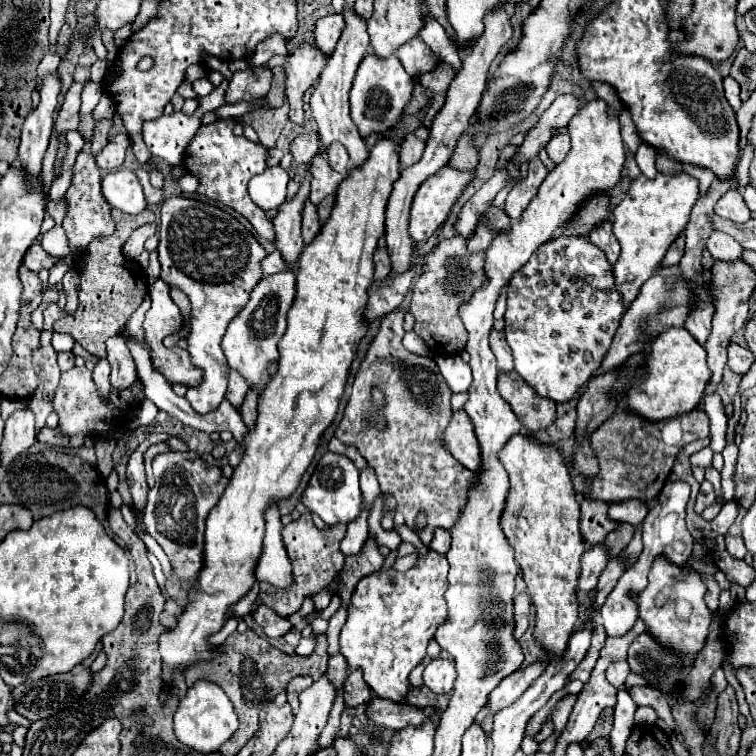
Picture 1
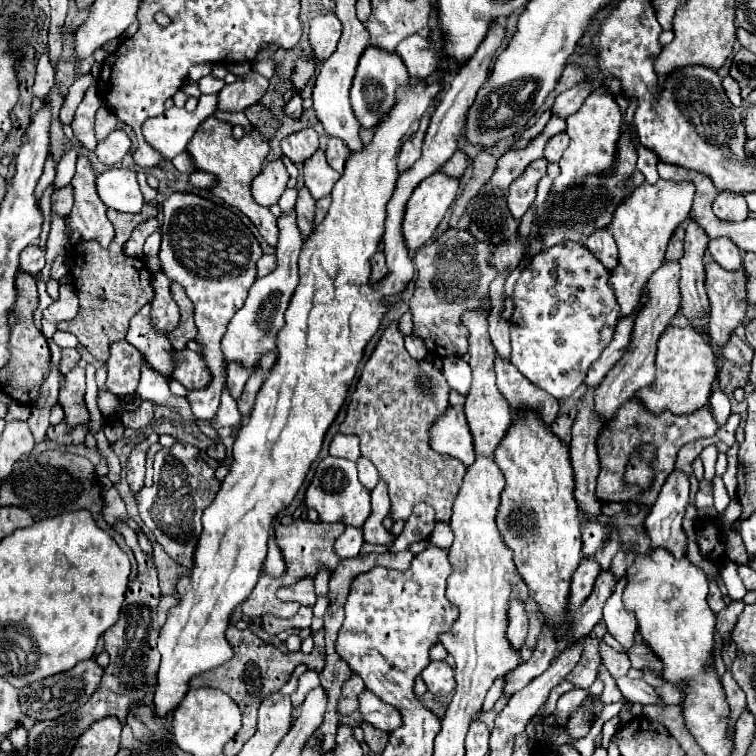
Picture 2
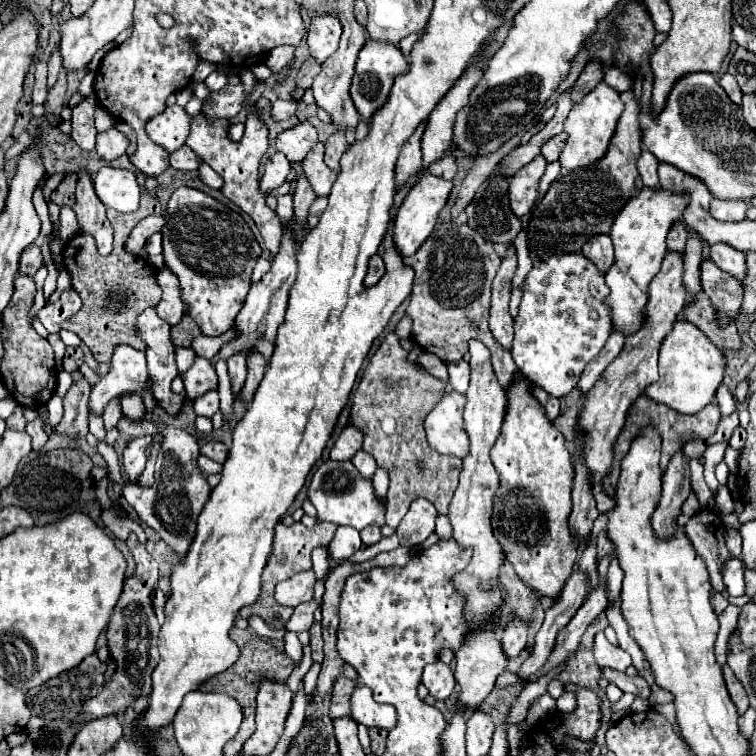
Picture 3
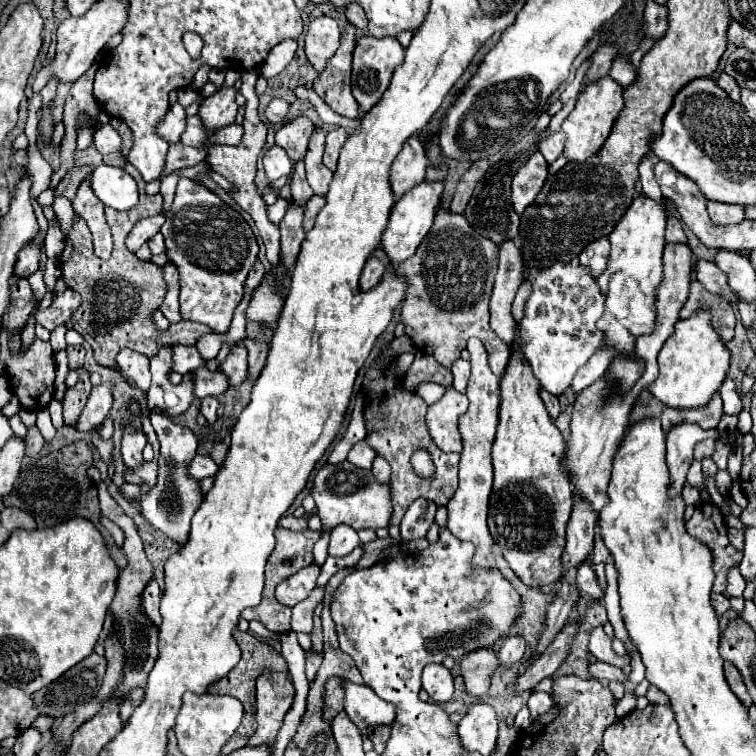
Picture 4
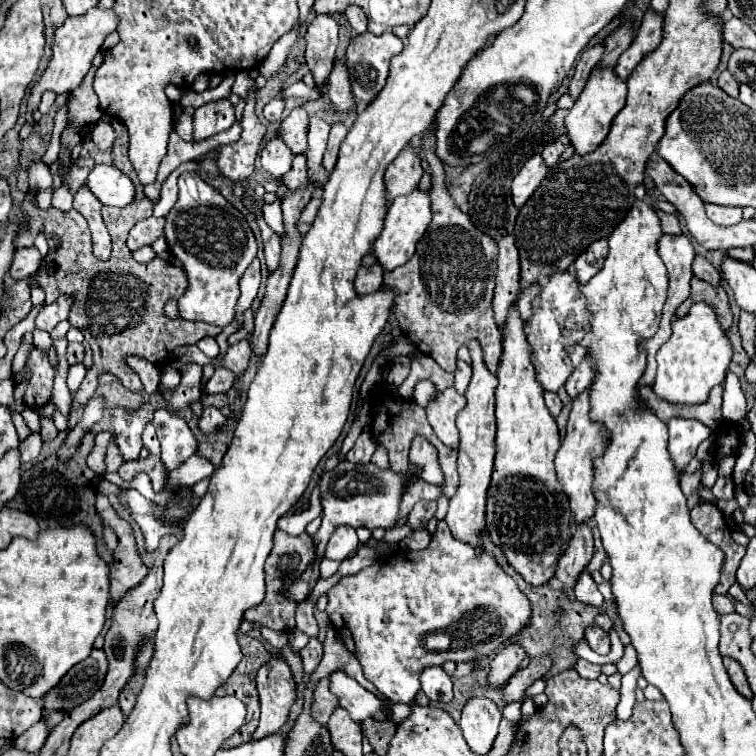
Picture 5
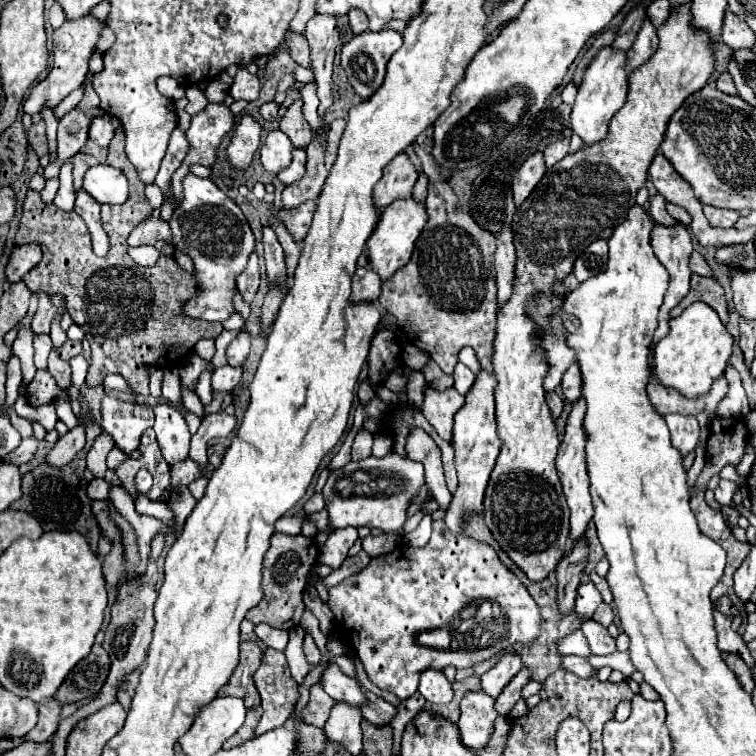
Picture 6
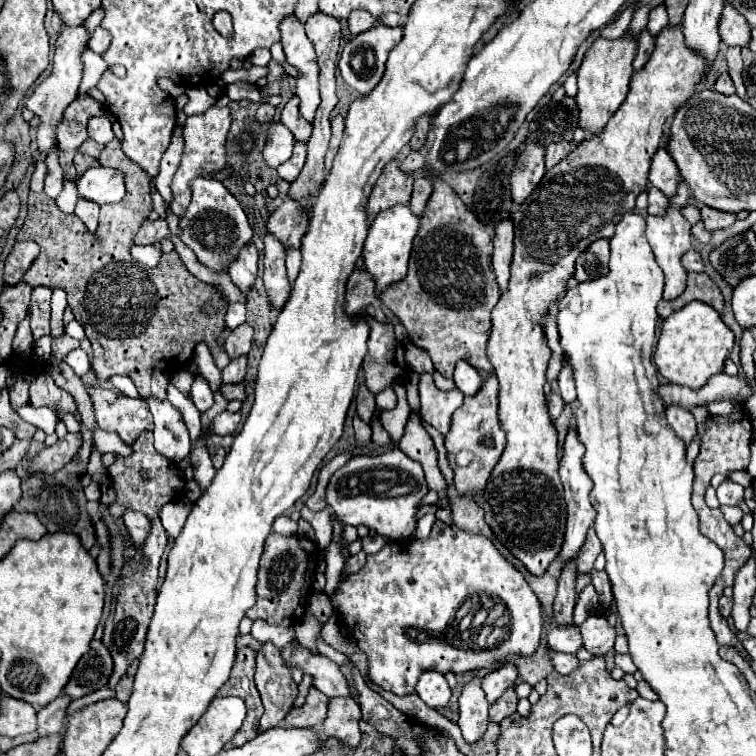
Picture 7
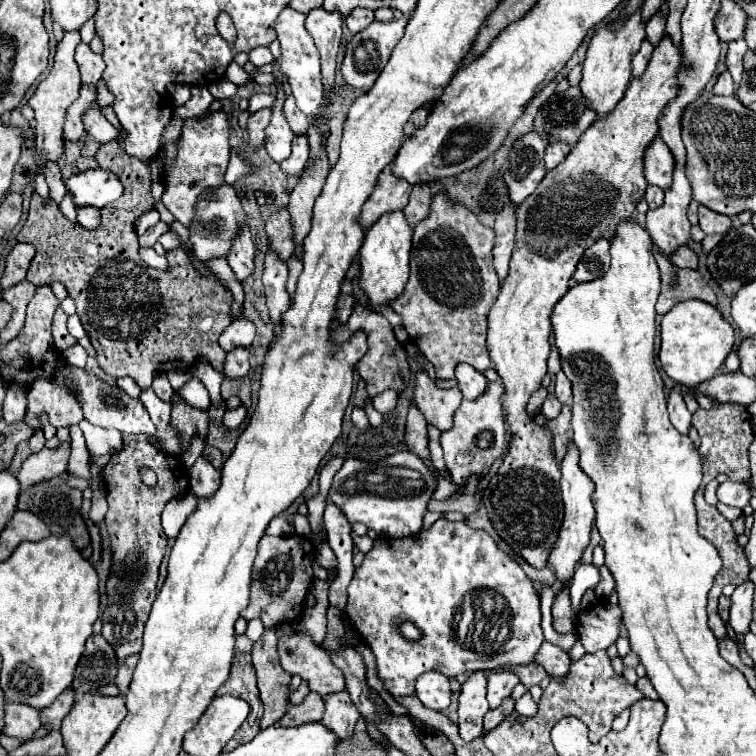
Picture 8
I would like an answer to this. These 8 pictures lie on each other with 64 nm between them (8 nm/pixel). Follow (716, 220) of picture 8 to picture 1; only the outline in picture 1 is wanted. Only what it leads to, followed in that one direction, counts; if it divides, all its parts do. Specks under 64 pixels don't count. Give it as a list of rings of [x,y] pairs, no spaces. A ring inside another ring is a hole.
[[[732,188],[728,190],[714,206],[714,212],[726,220],[732,220],[732,222],[746,222],[750,220],[750,210],[746,206],[746,202],[742,200],[742,192]]]

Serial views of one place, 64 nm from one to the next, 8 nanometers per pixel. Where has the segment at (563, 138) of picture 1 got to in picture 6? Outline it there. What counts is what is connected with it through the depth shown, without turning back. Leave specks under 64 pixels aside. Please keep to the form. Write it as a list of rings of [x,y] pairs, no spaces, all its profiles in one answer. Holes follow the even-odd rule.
[[[564,138],[564,140],[558,140],[558,142],[554,142],[554,144],[550,144],[546,150],[544,150],[544,162],[546,162],[546,166],[550,168],[552,164],[556,164],[558,160],[562,160],[570,150],[570,142]]]

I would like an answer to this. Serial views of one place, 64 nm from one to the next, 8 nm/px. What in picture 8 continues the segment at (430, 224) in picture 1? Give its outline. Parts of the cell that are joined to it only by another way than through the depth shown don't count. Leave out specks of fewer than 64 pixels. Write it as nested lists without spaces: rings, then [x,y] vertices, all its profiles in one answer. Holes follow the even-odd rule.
[[[390,212],[374,224],[364,238],[358,252],[360,258],[360,288],[364,290],[370,306],[388,306],[396,300],[408,282],[408,262],[412,246],[412,228],[406,224],[402,212]]]

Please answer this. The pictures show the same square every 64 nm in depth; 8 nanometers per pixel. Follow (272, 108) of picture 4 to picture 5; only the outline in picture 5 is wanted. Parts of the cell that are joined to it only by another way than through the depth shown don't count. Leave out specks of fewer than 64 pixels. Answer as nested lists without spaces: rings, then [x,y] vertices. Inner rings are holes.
[[[276,98],[276,100],[270,100],[266,106],[264,106],[264,118],[268,122],[278,122],[280,116],[282,116],[282,110],[284,110],[284,100]]]

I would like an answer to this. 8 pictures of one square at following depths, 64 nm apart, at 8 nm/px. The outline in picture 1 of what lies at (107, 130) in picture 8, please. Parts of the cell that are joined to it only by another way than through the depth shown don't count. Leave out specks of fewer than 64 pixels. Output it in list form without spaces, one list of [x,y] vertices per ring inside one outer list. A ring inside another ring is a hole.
[[[120,132],[120,134],[112,136],[112,138],[108,140],[108,144],[94,156],[98,168],[102,168],[104,172],[110,172],[110,170],[120,168],[122,162],[124,162],[124,154],[126,154],[126,148],[128,148],[128,146],[130,146],[128,134]]]

